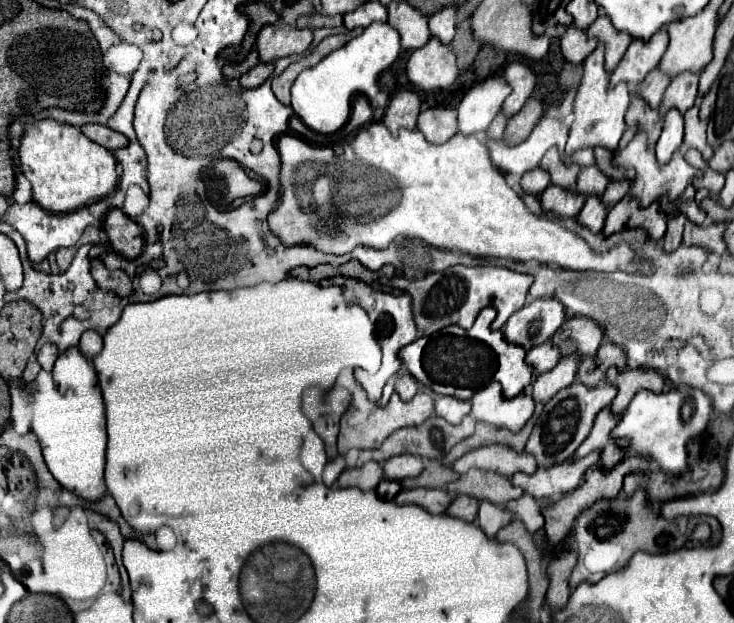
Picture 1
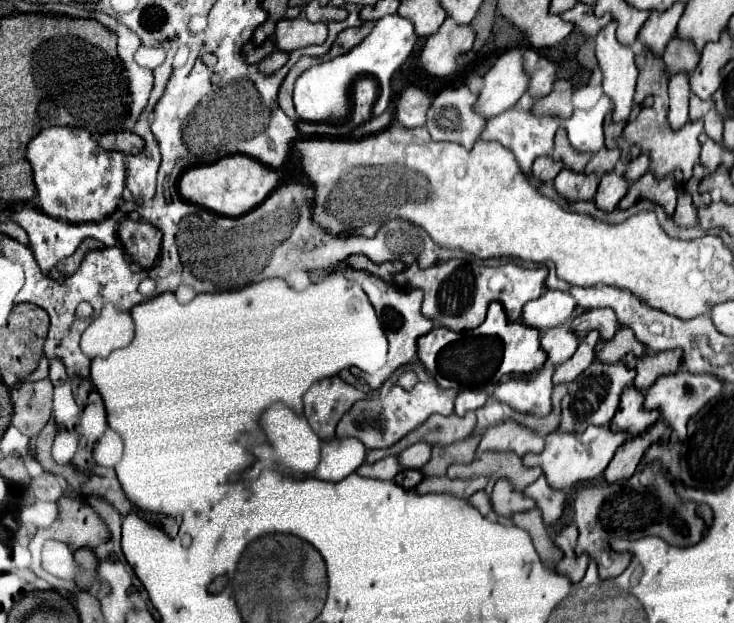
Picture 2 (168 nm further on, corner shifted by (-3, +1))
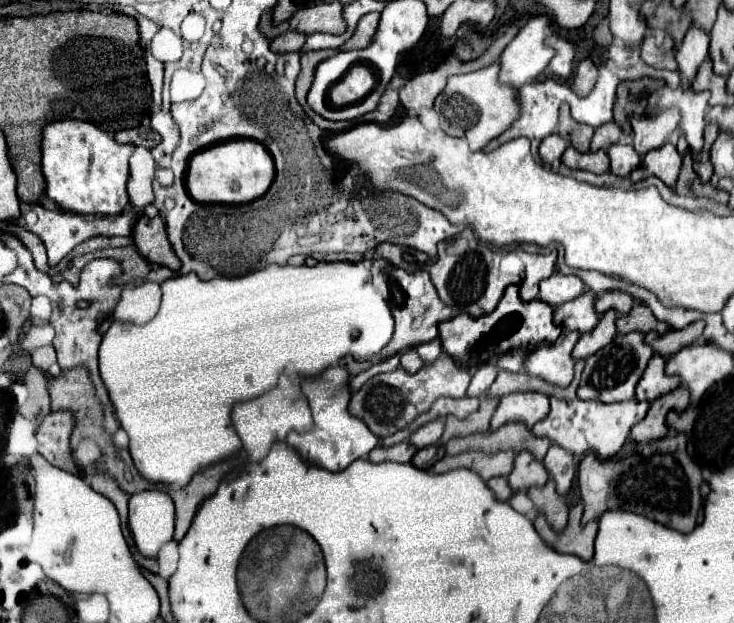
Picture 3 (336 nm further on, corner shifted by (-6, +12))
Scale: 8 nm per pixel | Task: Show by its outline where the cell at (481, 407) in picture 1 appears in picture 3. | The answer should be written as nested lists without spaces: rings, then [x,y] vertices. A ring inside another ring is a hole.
[[[571,332],[571,334],[561,334],[561,338],[555,344],[535,348],[523,364],[525,372],[529,376],[543,378],[549,384],[559,384],[561,388],[565,388],[573,380],[575,360],[571,358],[571,350],[577,340],[579,334]]]

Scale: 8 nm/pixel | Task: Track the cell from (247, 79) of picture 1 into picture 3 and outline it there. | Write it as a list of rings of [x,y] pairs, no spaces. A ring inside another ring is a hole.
[[[285,32],[285,34],[277,36],[277,38],[271,42],[271,50],[277,52],[277,54],[301,50],[303,44],[305,44],[305,38],[307,38],[307,36],[303,36],[303,34],[299,34],[299,32]]]

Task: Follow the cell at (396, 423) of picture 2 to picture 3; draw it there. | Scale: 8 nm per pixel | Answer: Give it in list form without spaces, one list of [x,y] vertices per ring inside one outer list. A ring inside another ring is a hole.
[[[441,354],[439,360],[435,360],[433,364],[425,364],[415,374],[409,374],[399,368],[391,374],[373,376],[361,386],[361,390],[351,394],[349,412],[351,416],[363,420],[377,438],[385,438],[395,434],[397,430],[407,428],[407,424],[413,422],[419,414],[425,414],[437,398],[463,398],[469,380],[471,374],[467,368],[459,368],[451,358]]]

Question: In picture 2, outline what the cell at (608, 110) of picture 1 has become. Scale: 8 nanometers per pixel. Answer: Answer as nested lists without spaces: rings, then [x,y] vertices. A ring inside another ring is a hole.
[[[610,21],[596,35],[596,57],[604,73],[604,93],[614,105],[614,121],[626,121],[634,101],[638,67],[630,45],[616,39],[616,21]]]

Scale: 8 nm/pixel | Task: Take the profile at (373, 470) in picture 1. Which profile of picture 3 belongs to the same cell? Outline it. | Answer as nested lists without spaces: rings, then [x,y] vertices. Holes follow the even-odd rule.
[[[399,442],[399,444],[389,446],[389,448],[375,446],[375,450],[369,454],[369,462],[373,462],[373,464],[379,464],[379,462],[409,462],[415,452],[417,452],[417,448],[411,446],[409,442]]]

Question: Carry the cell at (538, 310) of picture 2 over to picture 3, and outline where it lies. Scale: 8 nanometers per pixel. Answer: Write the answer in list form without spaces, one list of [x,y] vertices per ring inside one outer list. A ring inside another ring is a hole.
[[[553,274],[547,280],[543,280],[541,284],[541,292],[539,292],[539,300],[545,304],[551,304],[553,308],[575,300],[577,296],[581,296],[585,290],[583,282],[577,276],[563,276],[563,274]]]

